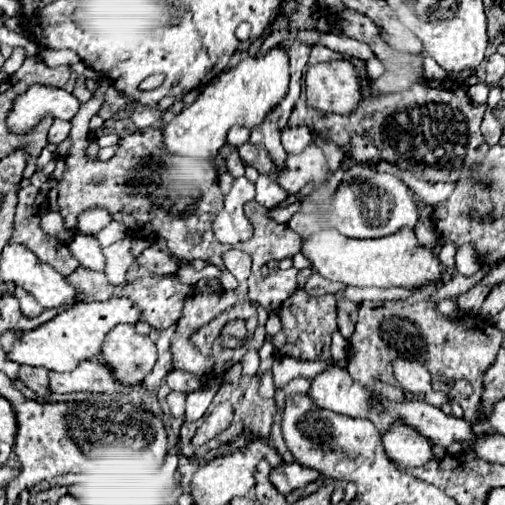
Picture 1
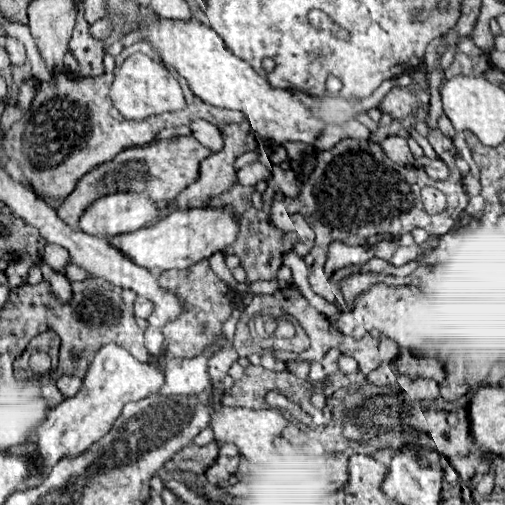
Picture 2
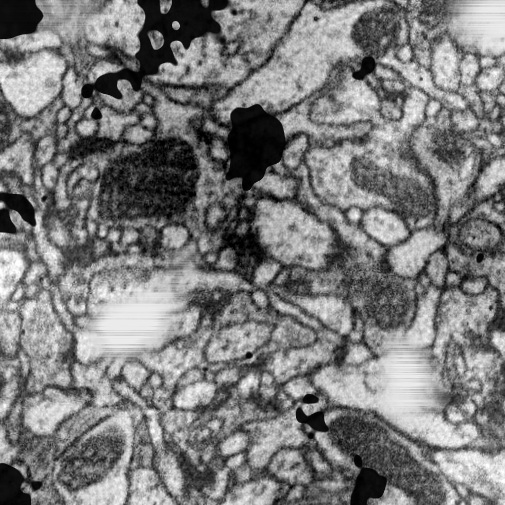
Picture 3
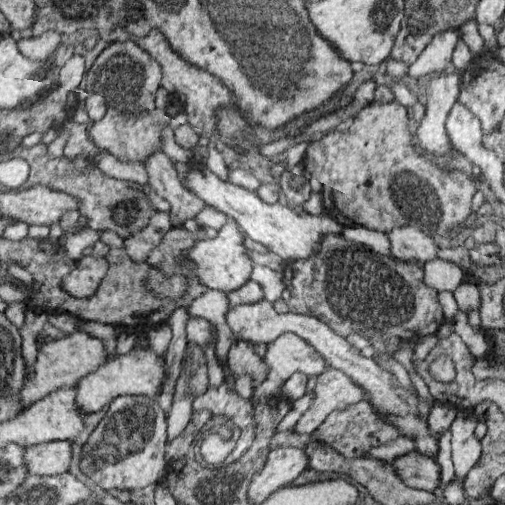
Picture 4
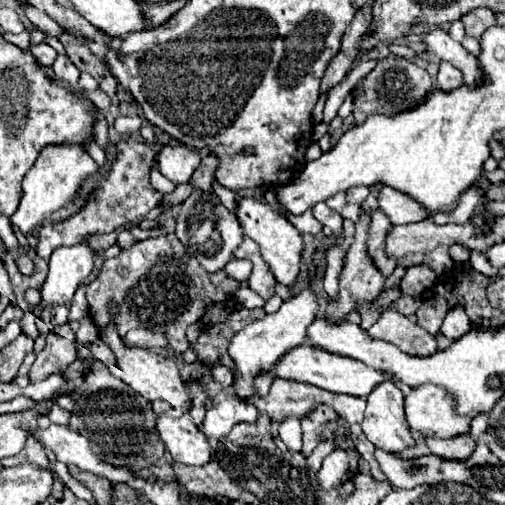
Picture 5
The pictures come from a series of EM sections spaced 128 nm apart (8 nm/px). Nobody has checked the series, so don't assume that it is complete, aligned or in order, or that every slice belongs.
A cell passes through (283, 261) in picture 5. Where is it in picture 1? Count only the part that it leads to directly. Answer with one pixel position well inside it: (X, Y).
(58, 346)

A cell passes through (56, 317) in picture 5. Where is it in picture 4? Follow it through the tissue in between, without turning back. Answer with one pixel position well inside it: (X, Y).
(448, 300)

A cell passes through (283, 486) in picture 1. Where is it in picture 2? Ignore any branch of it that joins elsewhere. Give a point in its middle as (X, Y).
(194, 459)

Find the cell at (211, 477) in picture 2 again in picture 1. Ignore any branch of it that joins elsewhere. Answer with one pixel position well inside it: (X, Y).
(266, 493)

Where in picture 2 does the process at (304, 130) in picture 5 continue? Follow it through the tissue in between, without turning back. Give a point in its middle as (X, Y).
(377, 6)

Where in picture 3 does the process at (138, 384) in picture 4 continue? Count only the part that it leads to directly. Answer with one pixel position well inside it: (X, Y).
(44, 413)

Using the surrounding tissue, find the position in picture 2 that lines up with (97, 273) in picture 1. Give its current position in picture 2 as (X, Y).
(413, 273)

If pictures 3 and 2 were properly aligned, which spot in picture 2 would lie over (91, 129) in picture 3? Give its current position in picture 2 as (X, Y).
(424, 148)

